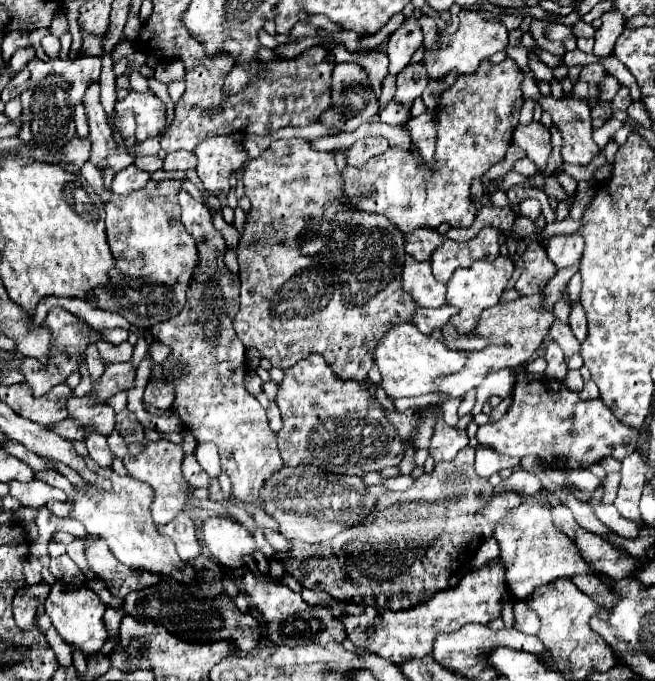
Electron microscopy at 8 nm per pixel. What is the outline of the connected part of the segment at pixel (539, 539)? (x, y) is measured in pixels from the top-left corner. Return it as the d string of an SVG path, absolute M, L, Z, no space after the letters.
M526 499L520 507L508 513L508 523L496 527L494 537L500 547L498 559L502 561L506 571L506 587L516 599L526 601L536 589L540 589L542 585L550 585L556 579L576 579L576 587L598 605L610 607L616 601L614 593L594 575L596 571L584 563L570 539L552 525L550 507Z

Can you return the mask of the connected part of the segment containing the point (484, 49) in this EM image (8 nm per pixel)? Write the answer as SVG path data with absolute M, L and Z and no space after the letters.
M460 11L458 19L462 19L462 23L458 25L458 31L450 33L450 35L440 33L434 25L434 19L430 19L430 17L426 23L420 23L422 31L424 31L424 61L422 61L422 65L430 73L430 79L440 79L452 71L474 73L474 69L478 67L478 63L484 57L490 57L496 51L506 49L506 45L508 45L508 29L500 21L496 21L496 19L486 21L474 11Z

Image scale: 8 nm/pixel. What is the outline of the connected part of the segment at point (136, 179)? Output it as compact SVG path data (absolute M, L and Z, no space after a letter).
M130 165L130 167L122 169L122 173L116 173L116 175L114 175L112 193L128 195L128 193L132 193L132 191L136 191L136 189L142 189L148 179L150 179L150 173L138 169L136 165Z

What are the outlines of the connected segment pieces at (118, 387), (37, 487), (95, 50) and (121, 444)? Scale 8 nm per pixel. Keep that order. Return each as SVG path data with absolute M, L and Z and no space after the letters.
M110 363L110 365L106 365L106 371L98 379L98 383L92 383L92 391L88 395L94 399L100 399L104 403L118 391L126 391L132 385L134 385L132 365L130 363Z
M10 481L8 483L10 487L10 497L18 499L24 507L42 507L46 505L46 501L50 499L56 499L56 501L66 501L66 493L56 489L56 487L50 487L48 483L44 481L30 481L30 483L18 483L18 481Z
M82 33L82 47L78 51L76 57L82 57L82 55L100 55L102 53L102 41L100 37L90 37L86 33Z
M112 431L110 435L108 435L108 445L110 445L110 451L116 455L116 457L124 457L126 455L126 441L116 433L116 431Z

